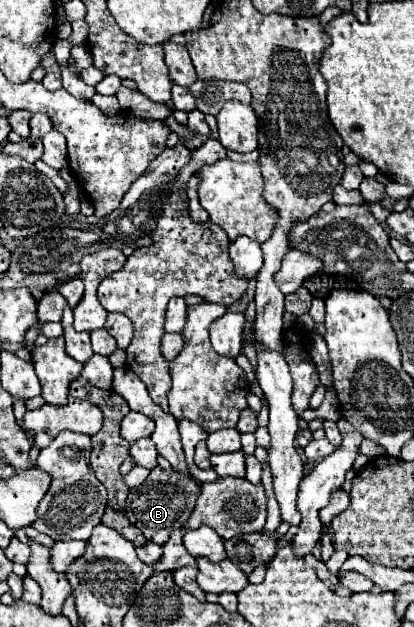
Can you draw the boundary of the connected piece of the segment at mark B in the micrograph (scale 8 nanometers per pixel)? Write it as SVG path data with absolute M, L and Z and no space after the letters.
M155 466L141 486L129 490L125 514L129 522L137 526L147 540L163 546L173 530L185 526L199 494L201 494L201 484L197 484L189 474L177 474L177 470L163 470Z

